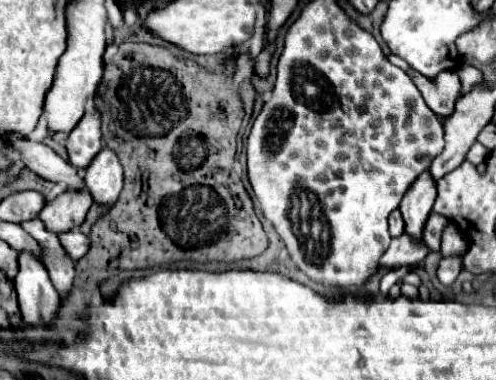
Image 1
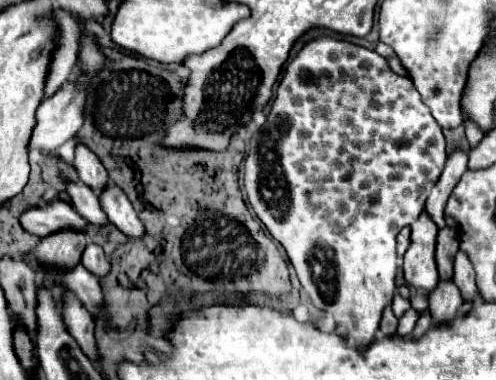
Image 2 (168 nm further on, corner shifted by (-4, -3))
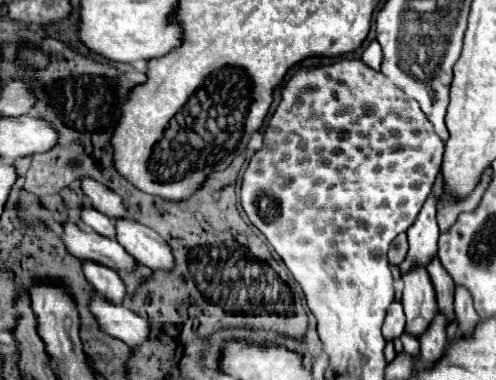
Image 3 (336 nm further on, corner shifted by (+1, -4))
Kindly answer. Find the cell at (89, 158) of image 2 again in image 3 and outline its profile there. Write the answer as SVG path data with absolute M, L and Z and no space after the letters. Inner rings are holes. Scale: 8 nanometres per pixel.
M81 178L81 188L83 188L85 196L91 200L95 210L103 212L105 216L109 216L113 220L127 216L121 198L107 186L103 186L101 182L95 182L93 178Z

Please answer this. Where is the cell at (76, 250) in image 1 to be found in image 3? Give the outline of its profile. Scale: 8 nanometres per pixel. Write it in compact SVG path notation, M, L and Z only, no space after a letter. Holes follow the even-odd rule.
M85 260L83 262L83 272L85 278L89 280L89 284L109 302L113 304L121 304L125 298L125 286L119 278L119 274L115 270L111 270L109 266L99 266L97 262Z

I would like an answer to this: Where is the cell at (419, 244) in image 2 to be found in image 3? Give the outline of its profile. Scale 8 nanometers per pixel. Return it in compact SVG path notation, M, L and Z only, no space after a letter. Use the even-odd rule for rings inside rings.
M411 268L409 272L401 274L401 280L405 284L403 288L403 308L407 316L407 326L413 336L423 334L427 324L437 312L437 300L435 300L435 290L429 280L429 274L425 268Z

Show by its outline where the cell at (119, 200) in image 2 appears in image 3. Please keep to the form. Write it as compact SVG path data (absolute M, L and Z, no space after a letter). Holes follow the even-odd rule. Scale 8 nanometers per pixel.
M119 218L119 222L115 222L115 228L117 228L115 240L135 260L139 260L151 270L171 270L173 268L171 248L155 230L131 218Z

